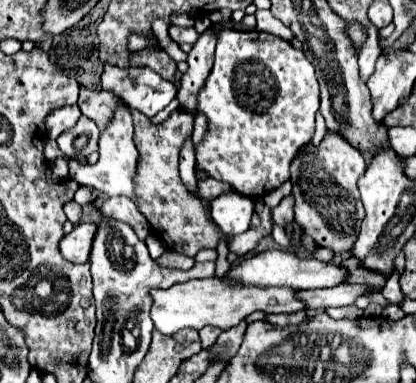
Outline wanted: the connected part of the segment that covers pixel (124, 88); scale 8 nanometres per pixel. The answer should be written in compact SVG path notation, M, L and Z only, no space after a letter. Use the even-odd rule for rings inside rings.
M110 63L105 64L102 89L112 91L128 103L128 107L144 113L146 117L154 117L176 97L174 83L162 79L148 67L120 69Z

